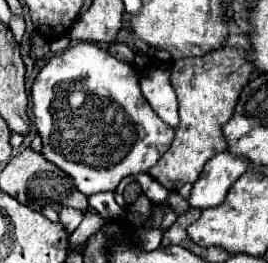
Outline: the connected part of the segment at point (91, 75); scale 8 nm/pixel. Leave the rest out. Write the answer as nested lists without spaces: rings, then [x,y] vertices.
[[[79,42],[65,52],[51,56],[33,82],[31,100],[33,122],[43,138],[43,156],[67,172],[85,196],[115,190],[123,178],[147,172],[159,162],[175,136],[175,132],[147,104],[135,68],[117,60],[93,42]]]

